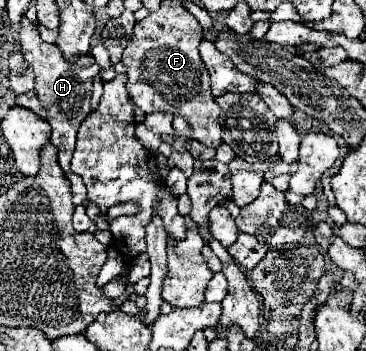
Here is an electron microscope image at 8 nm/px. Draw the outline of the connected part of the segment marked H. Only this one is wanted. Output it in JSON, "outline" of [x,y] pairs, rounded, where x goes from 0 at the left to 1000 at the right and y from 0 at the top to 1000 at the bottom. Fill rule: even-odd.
{"outline":[[[63,46],[57,85],[52,85],[52,131],[57,154],[74,171],[79,194],[96,205],[96,268],[112,285],[117,308],[128,313],[128,348],[139,353],[139,410],[161,427],[161,467],[178,490],[178,501],[194,519],[199,541],[199,581],[232,581],[238,570],[238,536],[227,524],[227,507],[216,496],[199,496],[189,479],[199,427],[205,427],[205,393],[216,353],[243,330],[249,319],[249,239],[254,222],[270,205],[270,188],[249,154],[216,160],[205,177],[189,177],[156,125],[128,125],[112,114],[101,68],[74,57]]]}

